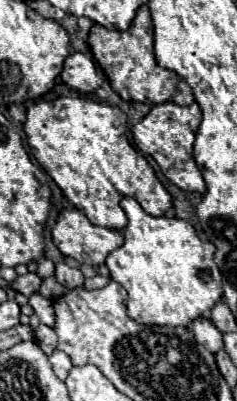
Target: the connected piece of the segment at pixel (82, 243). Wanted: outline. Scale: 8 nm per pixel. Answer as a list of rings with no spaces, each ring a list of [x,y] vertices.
[[[64,210],[58,216],[58,222],[52,230],[52,238],[54,238],[54,244],[58,246],[58,250],[64,256],[74,258],[80,264],[90,264],[94,268],[98,268],[112,250],[122,246],[122,232],[100,228],[100,226],[92,224],[80,210]]]

